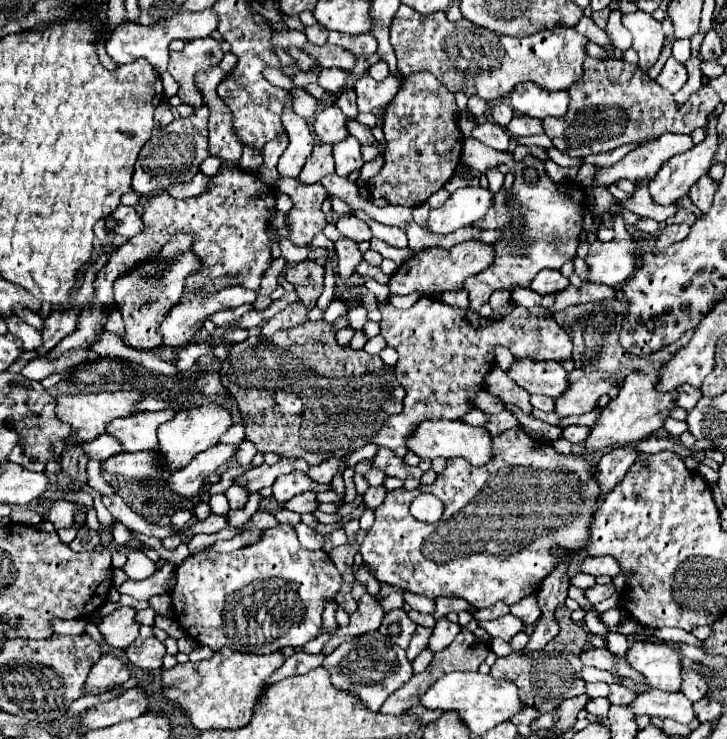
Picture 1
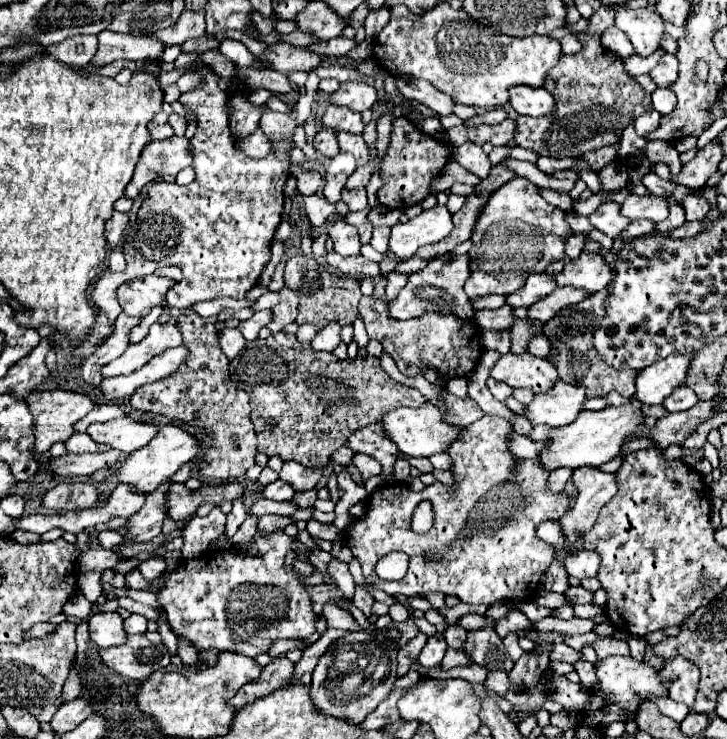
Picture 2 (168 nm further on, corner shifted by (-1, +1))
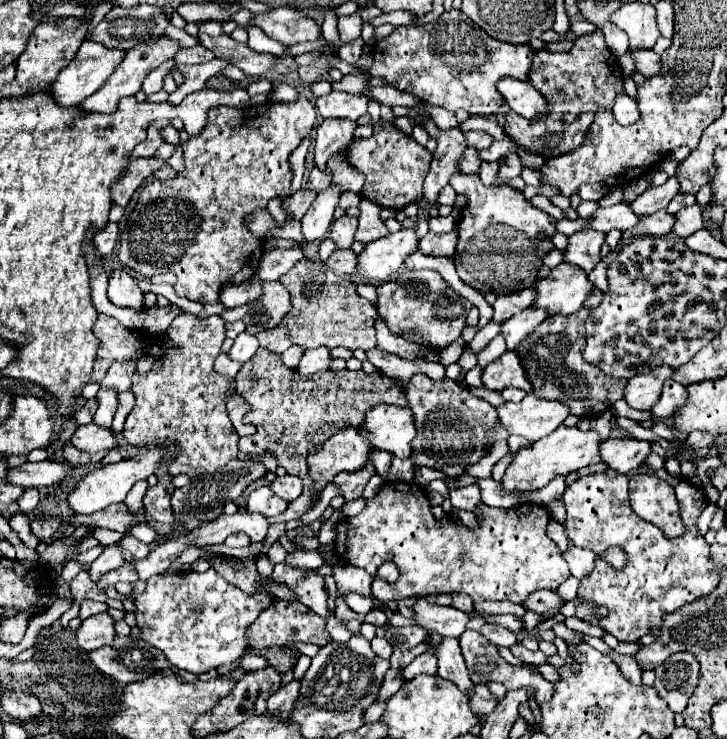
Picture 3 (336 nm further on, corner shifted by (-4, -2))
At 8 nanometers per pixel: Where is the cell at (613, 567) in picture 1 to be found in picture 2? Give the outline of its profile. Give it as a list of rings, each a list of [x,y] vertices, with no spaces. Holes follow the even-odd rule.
[[[577,550],[577,552],[571,552],[567,558],[565,558],[565,568],[569,572],[569,576],[575,576],[579,580],[583,578],[593,578],[597,576],[597,570],[599,570],[599,558],[597,554],[593,554],[591,550]]]

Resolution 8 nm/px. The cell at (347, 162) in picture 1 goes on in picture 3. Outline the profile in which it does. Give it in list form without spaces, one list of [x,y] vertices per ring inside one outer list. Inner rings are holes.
[[[336,183],[328,185],[328,189],[316,195],[314,203],[302,217],[302,233],[306,241],[320,241],[326,237],[332,223],[332,213],[340,201],[340,195],[342,195],[342,187]]]

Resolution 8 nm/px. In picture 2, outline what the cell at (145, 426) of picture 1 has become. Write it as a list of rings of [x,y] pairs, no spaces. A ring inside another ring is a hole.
[[[119,416],[103,424],[91,424],[87,434],[99,444],[107,444],[115,450],[121,450],[123,454],[131,454],[157,434],[157,426],[135,422],[129,416]]]

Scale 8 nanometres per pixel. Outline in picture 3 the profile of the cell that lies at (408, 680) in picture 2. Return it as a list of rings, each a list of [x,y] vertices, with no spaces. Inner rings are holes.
[[[387,700],[378,702],[375,701],[365,712],[364,714],[364,722],[373,723],[374,721],[378,721],[379,718],[385,711]]]

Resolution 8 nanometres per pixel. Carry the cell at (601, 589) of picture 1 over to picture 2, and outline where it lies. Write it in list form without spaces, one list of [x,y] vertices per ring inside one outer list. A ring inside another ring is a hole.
[[[569,588],[569,590],[565,590],[563,592],[563,596],[565,596],[565,600],[571,604],[571,606],[575,606],[575,604],[589,604],[591,600],[593,600],[593,592],[587,592],[585,588]]]

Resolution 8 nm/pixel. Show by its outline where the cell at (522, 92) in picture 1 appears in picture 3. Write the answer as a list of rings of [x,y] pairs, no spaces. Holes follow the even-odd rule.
[[[504,77],[500,81],[498,89],[504,95],[504,101],[508,103],[508,107],[512,111],[516,111],[518,115],[522,115],[526,119],[536,119],[536,117],[546,115],[548,101],[544,99],[544,95],[540,91],[534,89],[532,83],[520,81],[514,77]]]

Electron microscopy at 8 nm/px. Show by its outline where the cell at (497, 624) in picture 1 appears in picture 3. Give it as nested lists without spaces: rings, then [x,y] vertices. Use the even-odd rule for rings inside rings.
[[[418,599],[414,605],[416,617],[414,621],[426,631],[436,631],[444,637],[460,637],[472,619],[472,613],[464,613],[454,607],[430,605],[426,599]]]

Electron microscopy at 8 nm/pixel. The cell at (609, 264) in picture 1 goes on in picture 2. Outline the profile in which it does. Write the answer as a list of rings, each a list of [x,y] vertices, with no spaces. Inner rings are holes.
[[[583,252],[577,260],[565,262],[563,272],[555,274],[553,280],[557,286],[573,286],[587,292],[587,296],[593,296],[595,292],[609,286],[613,278],[613,270],[599,254]]]

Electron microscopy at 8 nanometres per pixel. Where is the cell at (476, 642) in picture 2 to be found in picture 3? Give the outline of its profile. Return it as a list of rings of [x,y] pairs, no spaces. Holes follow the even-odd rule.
[[[466,629],[466,633],[460,637],[460,647],[462,647],[462,655],[466,659],[466,665],[468,665],[468,671],[470,671],[470,677],[472,681],[476,683],[486,683],[486,681],[500,681],[502,685],[506,685],[506,689],[518,689],[522,685],[532,685],[536,689],[536,701],[538,703],[546,703],[552,699],[554,695],[554,687],[550,681],[546,681],[544,677],[540,675],[534,675],[530,673],[528,669],[524,667],[512,667],[508,665],[502,655],[498,653],[498,647],[492,645],[488,639],[484,639],[484,635],[480,631],[474,631],[474,629]]]

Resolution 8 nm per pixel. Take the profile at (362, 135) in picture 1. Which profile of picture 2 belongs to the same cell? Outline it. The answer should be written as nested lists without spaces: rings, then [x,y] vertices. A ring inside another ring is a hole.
[[[339,132],[337,134],[337,142],[341,152],[349,152],[355,156],[357,166],[365,166],[369,162],[369,154],[367,154],[367,146],[361,134],[347,134],[347,132]]]

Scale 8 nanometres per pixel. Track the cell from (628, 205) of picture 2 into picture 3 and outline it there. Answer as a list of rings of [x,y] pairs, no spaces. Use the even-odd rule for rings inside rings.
[[[618,203],[618,205],[612,205],[612,207],[598,209],[588,227],[590,229],[600,229],[604,233],[608,233],[612,229],[626,231],[626,229],[638,225],[638,221],[640,221],[640,215],[634,213],[628,203]]]

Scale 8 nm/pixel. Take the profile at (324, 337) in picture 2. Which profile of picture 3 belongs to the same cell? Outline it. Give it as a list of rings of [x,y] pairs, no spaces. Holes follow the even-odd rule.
[[[318,347],[318,349],[308,349],[304,351],[298,371],[300,373],[318,373],[318,371],[326,371],[330,365],[330,349],[328,347]]]

